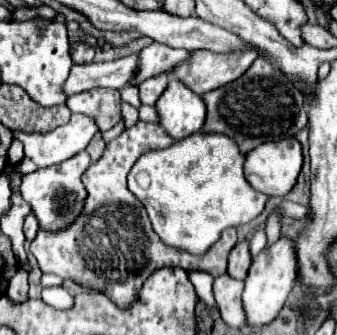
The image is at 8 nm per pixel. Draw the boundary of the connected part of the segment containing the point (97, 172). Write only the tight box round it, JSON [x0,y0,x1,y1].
[30,121,236,309]

